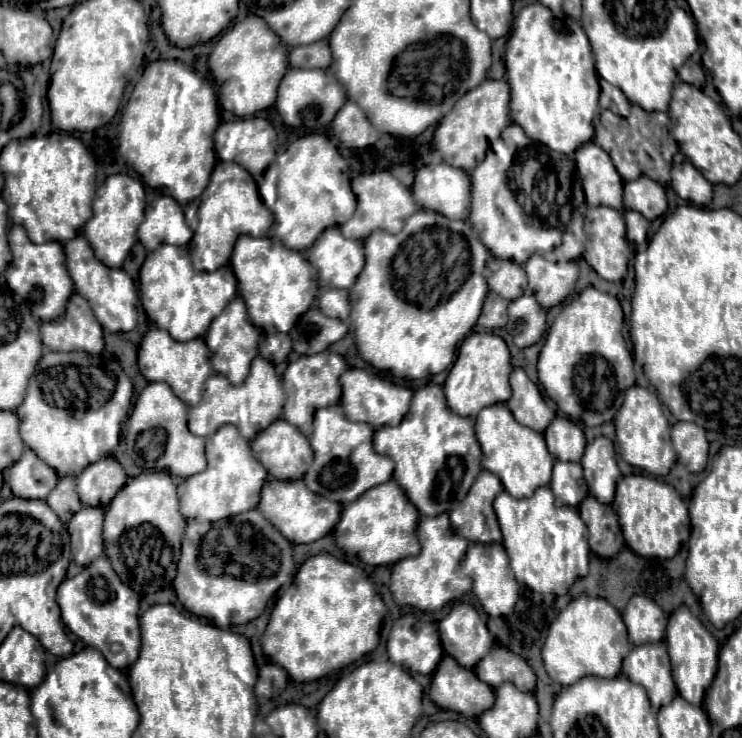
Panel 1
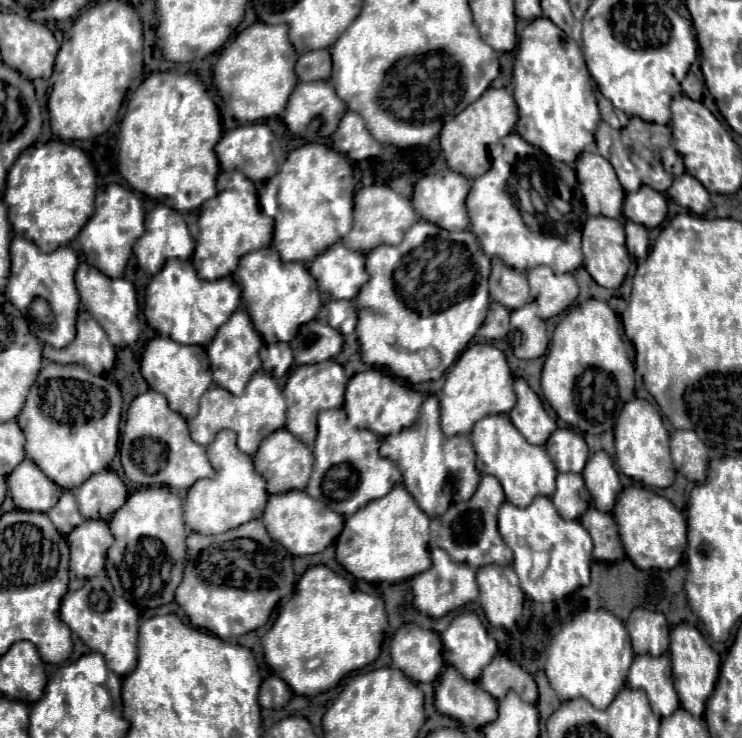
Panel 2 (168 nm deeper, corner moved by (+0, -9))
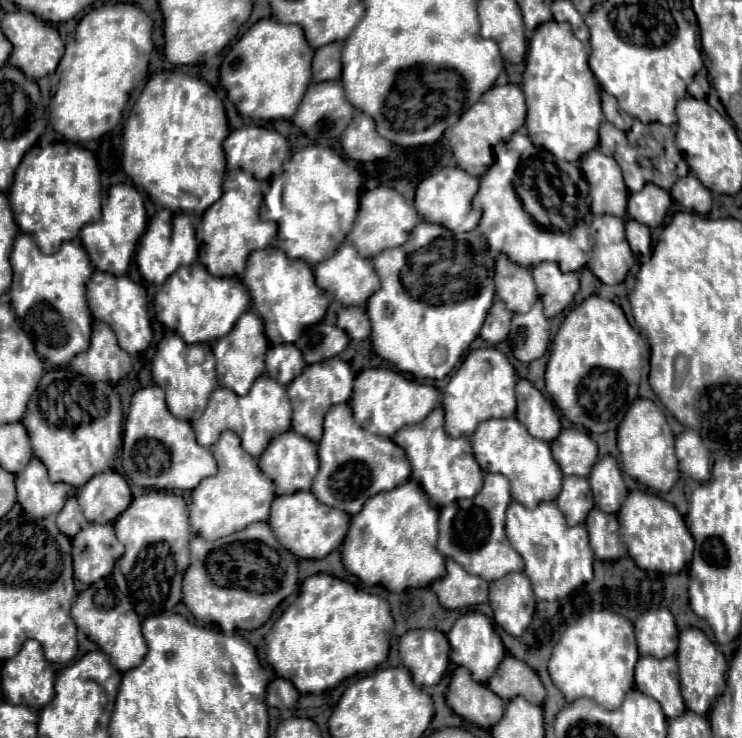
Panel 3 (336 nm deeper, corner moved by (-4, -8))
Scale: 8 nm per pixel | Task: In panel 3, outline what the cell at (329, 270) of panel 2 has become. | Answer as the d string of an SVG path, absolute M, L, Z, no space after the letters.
M342 243L330 259L324 259L322 263L318 263L314 267L314 275L316 275L318 287L322 287L328 295L332 295L336 301L340 301L342 305L348 305L348 307L350 305L364 305L366 299L374 291L380 289L380 279L372 267L372 261L362 259L350 243Z

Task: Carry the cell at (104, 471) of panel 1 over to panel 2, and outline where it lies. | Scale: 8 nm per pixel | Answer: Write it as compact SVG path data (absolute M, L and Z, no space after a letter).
M102 470L90 476L78 490L74 490L80 512L86 520L110 520L110 516L126 502L128 490L114 470Z

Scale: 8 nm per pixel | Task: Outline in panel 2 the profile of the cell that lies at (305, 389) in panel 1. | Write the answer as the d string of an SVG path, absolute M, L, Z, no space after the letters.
M334 360L310 364L310 366L298 366L288 376L288 382L284 386L284 396L286 396L286 404L288 404L286 428L294 436L298 436L304 444L312 446L316 440L316 416L318 416L318 412L322 412L326 408L342 408L342 396L344 396L346 382L348 382L348 378L344 374L344 368Z

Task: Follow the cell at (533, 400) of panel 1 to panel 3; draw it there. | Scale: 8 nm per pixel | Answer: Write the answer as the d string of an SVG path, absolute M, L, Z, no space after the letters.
M520 379L516 385L518 409L516 419L534 435L546 443L554 441L560 433L560 417L550 399L546 399L530 381Z

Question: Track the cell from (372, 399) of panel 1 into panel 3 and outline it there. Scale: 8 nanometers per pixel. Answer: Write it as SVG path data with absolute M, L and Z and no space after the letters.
M366 369L357 373L354 379L354 393L348 402L350 411L354 411L354 421L368 429L370 433L382 435L393 441L394 433L410 423L422 423L426 415L438 405L440 393L432 385L422 385L406 379L404 375L392 369Z

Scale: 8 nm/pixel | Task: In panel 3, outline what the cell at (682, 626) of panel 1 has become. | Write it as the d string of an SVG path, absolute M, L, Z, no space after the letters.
M684 629L680 633L680 645L676 651L680 665L680 687L684 703L690 711L698 715L706 715L714 703L714 699L724 691L726 685L726 657L716 649L716 645L700 631L700 629Z

